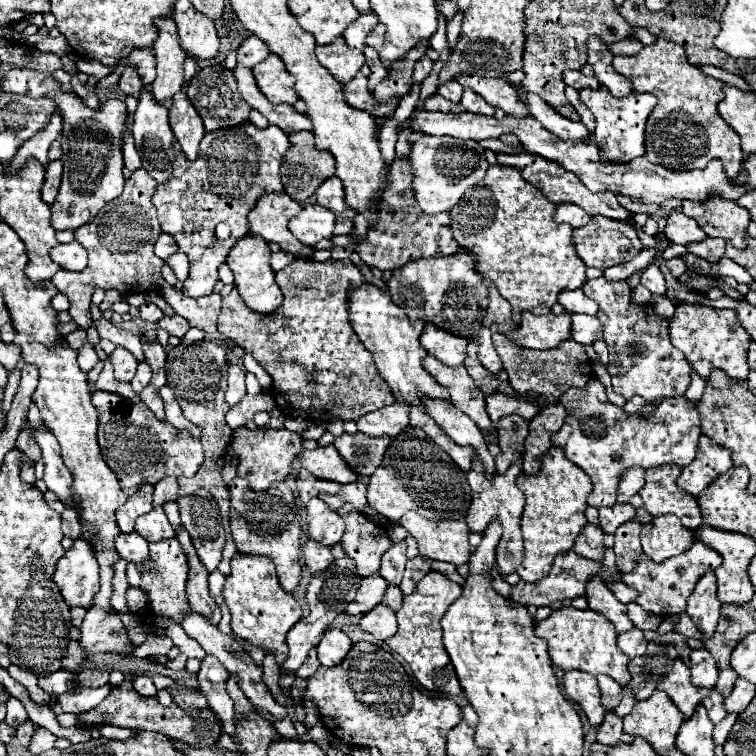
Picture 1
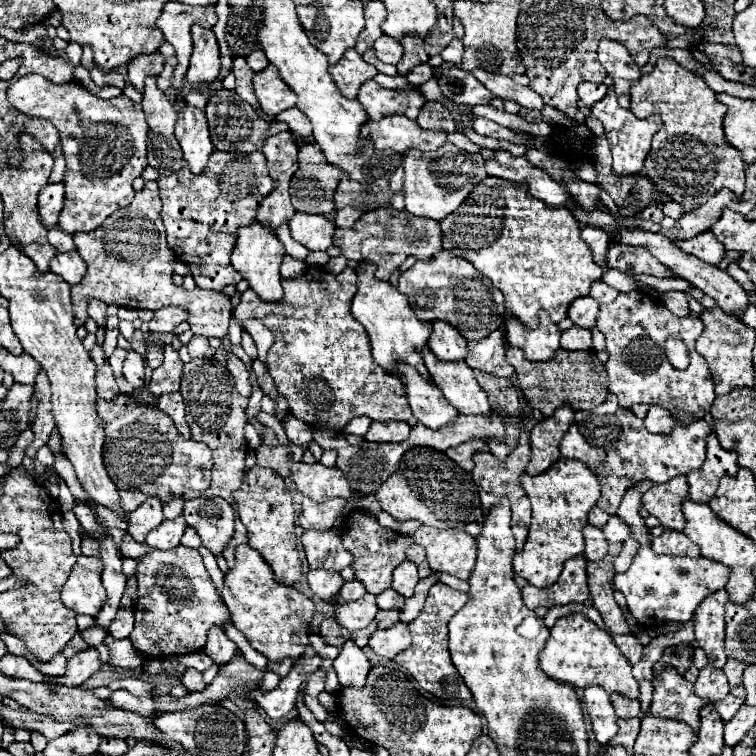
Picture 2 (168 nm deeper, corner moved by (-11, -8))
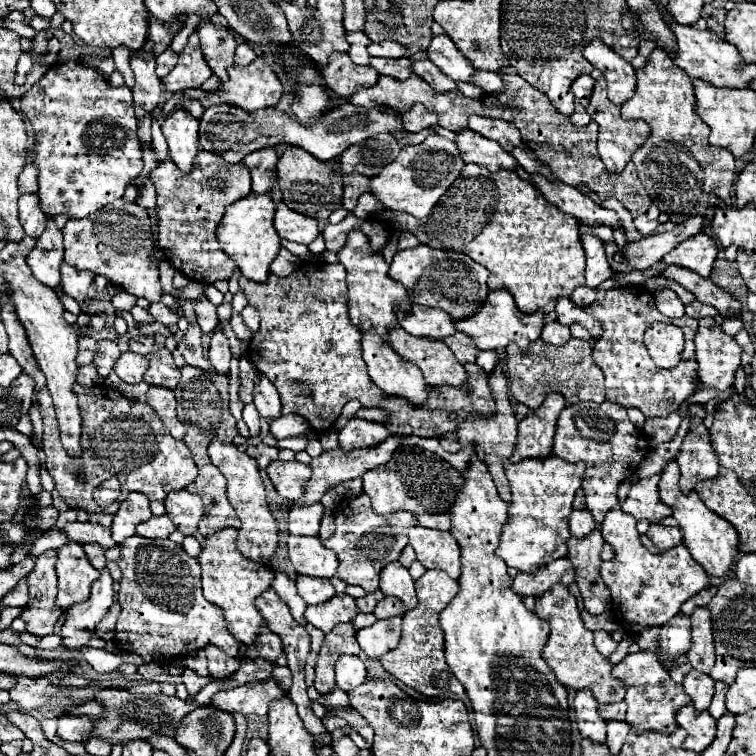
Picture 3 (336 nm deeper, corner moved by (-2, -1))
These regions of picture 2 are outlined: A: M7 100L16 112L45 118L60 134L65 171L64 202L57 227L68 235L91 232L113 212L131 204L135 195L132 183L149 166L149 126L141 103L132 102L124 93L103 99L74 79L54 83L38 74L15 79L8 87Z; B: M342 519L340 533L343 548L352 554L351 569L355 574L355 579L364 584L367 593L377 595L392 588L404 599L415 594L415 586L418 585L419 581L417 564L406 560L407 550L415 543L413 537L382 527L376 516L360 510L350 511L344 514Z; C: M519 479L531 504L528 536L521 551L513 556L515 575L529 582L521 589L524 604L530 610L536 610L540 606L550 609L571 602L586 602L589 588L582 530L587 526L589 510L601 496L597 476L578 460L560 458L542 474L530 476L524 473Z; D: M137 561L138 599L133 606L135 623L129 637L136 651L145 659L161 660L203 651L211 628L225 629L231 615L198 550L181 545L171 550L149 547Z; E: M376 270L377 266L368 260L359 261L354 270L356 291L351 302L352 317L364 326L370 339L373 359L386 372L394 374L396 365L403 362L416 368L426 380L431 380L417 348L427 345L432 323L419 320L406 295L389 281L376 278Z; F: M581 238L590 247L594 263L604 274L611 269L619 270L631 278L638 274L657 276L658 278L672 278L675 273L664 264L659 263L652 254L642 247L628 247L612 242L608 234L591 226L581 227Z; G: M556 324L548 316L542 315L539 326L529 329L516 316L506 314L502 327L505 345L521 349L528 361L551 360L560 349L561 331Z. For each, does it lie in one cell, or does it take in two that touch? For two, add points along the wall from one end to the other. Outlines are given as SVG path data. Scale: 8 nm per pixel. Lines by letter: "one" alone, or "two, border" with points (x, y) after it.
A: one
B: two, border (405, 560), (392, 571), (391, 587)
C: two, border (582, 555), (570, 558), (550, 585), (538, 587), (529, 584)
D: one
E: one
F: two, border (612, 242), (606, 254), (607, 266), (610, 269)
G: one

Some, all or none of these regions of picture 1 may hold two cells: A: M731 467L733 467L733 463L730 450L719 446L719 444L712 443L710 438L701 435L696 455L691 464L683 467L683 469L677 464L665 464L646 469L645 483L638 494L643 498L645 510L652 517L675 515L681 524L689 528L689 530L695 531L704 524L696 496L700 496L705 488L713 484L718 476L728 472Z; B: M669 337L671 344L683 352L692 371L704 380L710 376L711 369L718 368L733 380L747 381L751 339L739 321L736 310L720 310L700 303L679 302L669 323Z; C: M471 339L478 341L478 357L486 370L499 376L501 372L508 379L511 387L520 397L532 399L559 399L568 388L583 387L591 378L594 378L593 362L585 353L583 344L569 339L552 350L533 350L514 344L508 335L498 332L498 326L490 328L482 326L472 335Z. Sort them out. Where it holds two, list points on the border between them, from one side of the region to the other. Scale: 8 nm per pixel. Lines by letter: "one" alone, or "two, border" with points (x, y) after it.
A: two, border (681, 468), (675, 482), (695, 497)
B: one
C: two, border (490, 328), (493, 347), (500, 358), (503, 371)

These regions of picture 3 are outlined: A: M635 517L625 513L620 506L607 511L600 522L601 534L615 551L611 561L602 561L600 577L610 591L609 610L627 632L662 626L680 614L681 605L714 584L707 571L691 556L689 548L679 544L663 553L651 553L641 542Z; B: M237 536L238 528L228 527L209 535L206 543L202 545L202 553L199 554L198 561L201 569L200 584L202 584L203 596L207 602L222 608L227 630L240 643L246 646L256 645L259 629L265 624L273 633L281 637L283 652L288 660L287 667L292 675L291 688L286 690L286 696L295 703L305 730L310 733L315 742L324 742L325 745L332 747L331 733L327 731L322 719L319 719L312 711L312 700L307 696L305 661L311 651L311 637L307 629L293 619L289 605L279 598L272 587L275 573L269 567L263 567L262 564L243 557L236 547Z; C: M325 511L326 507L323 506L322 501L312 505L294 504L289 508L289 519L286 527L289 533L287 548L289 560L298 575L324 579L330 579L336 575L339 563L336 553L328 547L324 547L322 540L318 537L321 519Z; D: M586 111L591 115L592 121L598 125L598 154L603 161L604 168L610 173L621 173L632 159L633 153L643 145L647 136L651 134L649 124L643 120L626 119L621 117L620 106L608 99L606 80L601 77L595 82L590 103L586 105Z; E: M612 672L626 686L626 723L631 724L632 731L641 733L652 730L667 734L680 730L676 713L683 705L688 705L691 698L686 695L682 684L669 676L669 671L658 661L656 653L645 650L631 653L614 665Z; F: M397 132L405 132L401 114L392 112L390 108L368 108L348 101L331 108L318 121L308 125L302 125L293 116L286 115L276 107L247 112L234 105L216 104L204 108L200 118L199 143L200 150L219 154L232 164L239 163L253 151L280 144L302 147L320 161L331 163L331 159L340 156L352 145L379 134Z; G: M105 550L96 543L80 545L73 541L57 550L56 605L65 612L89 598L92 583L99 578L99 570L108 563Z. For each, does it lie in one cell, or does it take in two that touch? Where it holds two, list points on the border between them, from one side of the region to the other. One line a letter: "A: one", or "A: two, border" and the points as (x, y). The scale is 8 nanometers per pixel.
A: one
B: two, border (271, 587), (267, 588), (255, 602), (262, 619), (266, 623)
C: two, border (289, 534), (303, 535), (317, 536)
D: one
E: one
F: one
G: two, border (82, 545), (87, 559), (98, 570)

